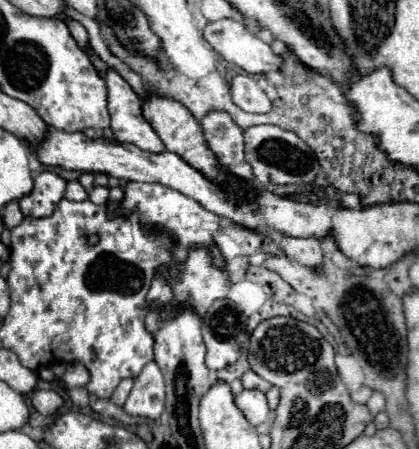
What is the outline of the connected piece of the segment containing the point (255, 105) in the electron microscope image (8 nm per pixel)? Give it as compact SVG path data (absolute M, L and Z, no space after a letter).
M236 75L230 83L230 95L232 101L248 113L268 113L272 109L270 99L252 75Z

